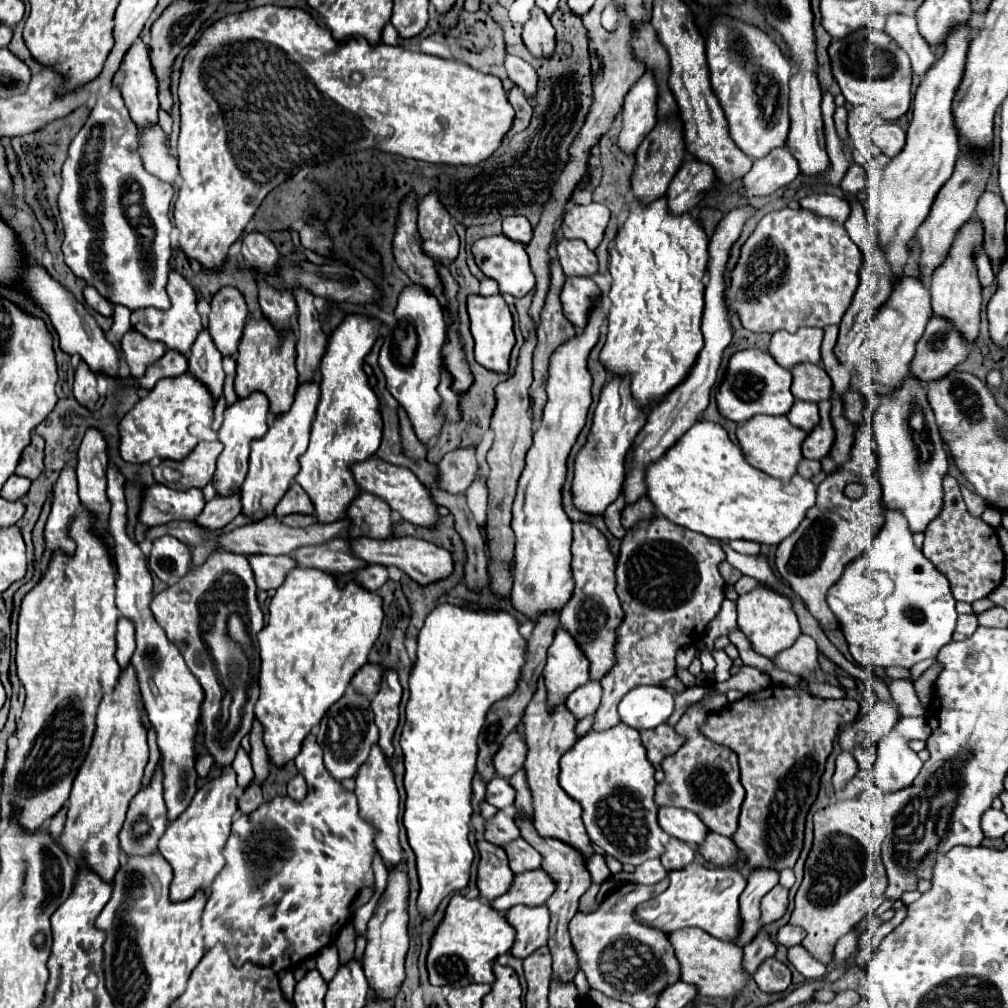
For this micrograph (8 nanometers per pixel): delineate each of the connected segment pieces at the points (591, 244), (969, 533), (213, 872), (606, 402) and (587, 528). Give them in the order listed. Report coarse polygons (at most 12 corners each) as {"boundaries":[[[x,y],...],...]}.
{"boundaries":[[[600,203],[574,205],[560,231],[594,251],[610,211]],[[944,477],[944,509],[922,553],[956,601],[984,599],[1004,579],[998,533],[966,511]],[[236,773],[198,789],[162,835],[170,899],[208,891],[238,809]],[[628,377],[602,389],[578,451],[572,505],[604,515],[646,415]],[[576,523],[576,589],[560,627],[588,657],[590,681],[616,665],[616,559],[606,537]]]}

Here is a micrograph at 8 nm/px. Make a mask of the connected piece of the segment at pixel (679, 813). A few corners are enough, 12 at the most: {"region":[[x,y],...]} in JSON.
{"region":[[658,807],[658,825],[686,843],[704,841],[708,829],[686,809]]}

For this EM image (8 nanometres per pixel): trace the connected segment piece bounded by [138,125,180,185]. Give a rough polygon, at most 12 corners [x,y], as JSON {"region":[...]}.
{"region":[[160,125],[138,131],[148,173],[178,183],[178,161]]}

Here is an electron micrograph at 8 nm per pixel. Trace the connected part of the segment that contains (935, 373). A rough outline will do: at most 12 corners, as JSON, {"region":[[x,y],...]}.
{"region":[[932,317],[910,373],[922,385],[968,357],[948,321]]}

